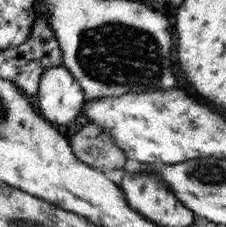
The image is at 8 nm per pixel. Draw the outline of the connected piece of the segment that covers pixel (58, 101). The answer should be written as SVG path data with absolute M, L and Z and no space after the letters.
M64 64L43 73L37 96L41 113L59 127L66 129L77 119L82 119L84 91Z

